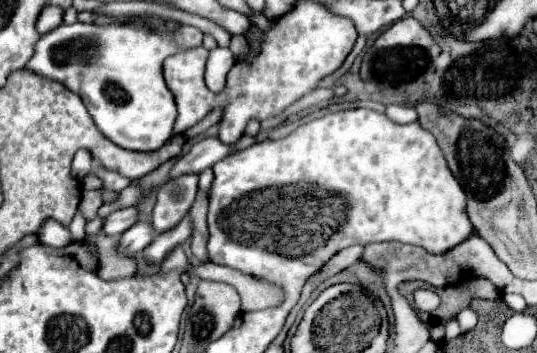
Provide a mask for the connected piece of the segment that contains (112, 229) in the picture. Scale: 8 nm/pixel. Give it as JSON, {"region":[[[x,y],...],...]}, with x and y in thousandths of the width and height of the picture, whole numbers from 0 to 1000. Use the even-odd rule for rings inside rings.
{"region":[[[253,589],[216,595],[201,618],[194,618],[190,663],[194,669],[223,669],[227,657],[235,657],[253,629],[257,629],[257,595]]]}

